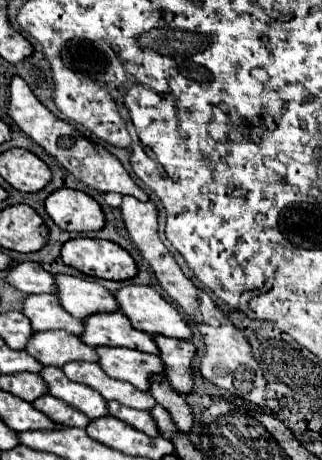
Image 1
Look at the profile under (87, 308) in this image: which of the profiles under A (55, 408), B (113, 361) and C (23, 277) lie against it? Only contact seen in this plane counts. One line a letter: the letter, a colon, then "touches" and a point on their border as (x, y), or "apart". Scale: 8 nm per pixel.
A: apart
B: apart
C: touches (55, 284)

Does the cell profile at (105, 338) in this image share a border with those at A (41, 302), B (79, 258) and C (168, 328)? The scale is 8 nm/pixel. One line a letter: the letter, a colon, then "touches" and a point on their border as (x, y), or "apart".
A: touches (83, 327)
B: apart
C: touches (134, 326)

